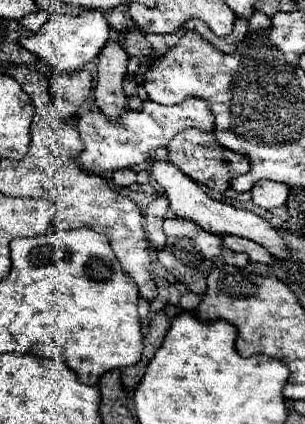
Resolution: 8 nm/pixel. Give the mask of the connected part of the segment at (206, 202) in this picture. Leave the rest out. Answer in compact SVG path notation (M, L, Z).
M153 161L153 167L151 167L151 175L153 179L157 179L157 183L161 183L161 187L165 189L167 197L169 197L169 203L171 203L171 209L177 217L183 217L183 219L191 219L195 221L197 225L201 225L205 231L209 233L217 233L217 235L223 235L223 233L233 233L233 235L239 235L239 237L245 237L245 239L251 239L259 245L263 245L271 255L279 257L279 259L285 259L289 257L289 249L285 245L285 241L277 235L277 231L259 215L251 213L251 211L243 211L243 209L235 209L233 205L229 203L221 203L217 199L211 199L195 181L191 181L189 177L185 177L185 173L181 173L175 165L171 163L163 163L163 161Z

